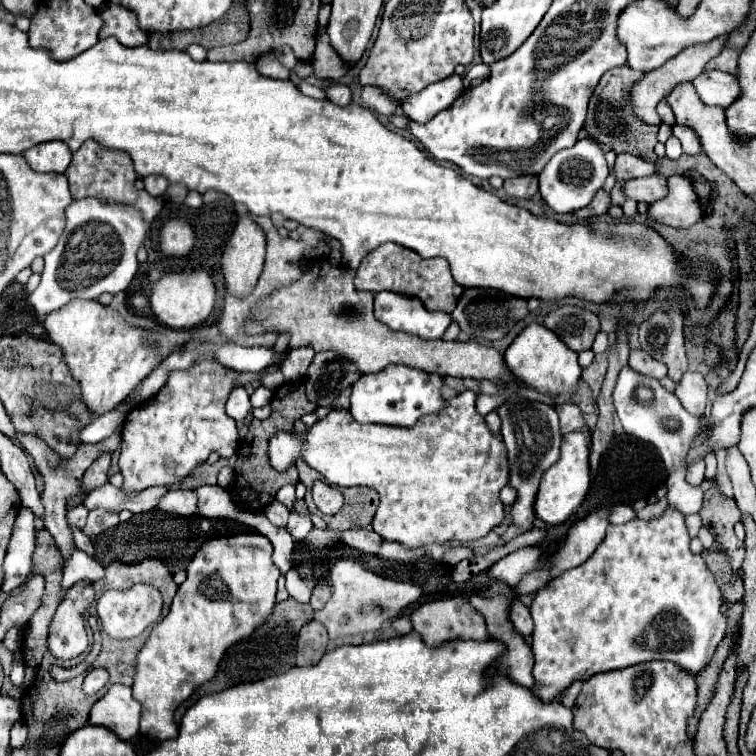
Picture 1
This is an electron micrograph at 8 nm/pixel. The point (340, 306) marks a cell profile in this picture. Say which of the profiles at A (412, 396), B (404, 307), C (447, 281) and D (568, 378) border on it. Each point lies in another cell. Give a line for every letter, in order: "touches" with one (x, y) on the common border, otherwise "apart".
A: touches (404, 365)
B: touches (396, 329)
C: touches (360, 289)
D: touches (511, 370)

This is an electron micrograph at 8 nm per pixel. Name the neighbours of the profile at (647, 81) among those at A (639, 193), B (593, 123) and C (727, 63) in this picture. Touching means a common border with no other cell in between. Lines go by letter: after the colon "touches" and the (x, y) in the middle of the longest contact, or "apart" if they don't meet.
A: apart
B: touches (632, 105)
C: touches (708, 61)

